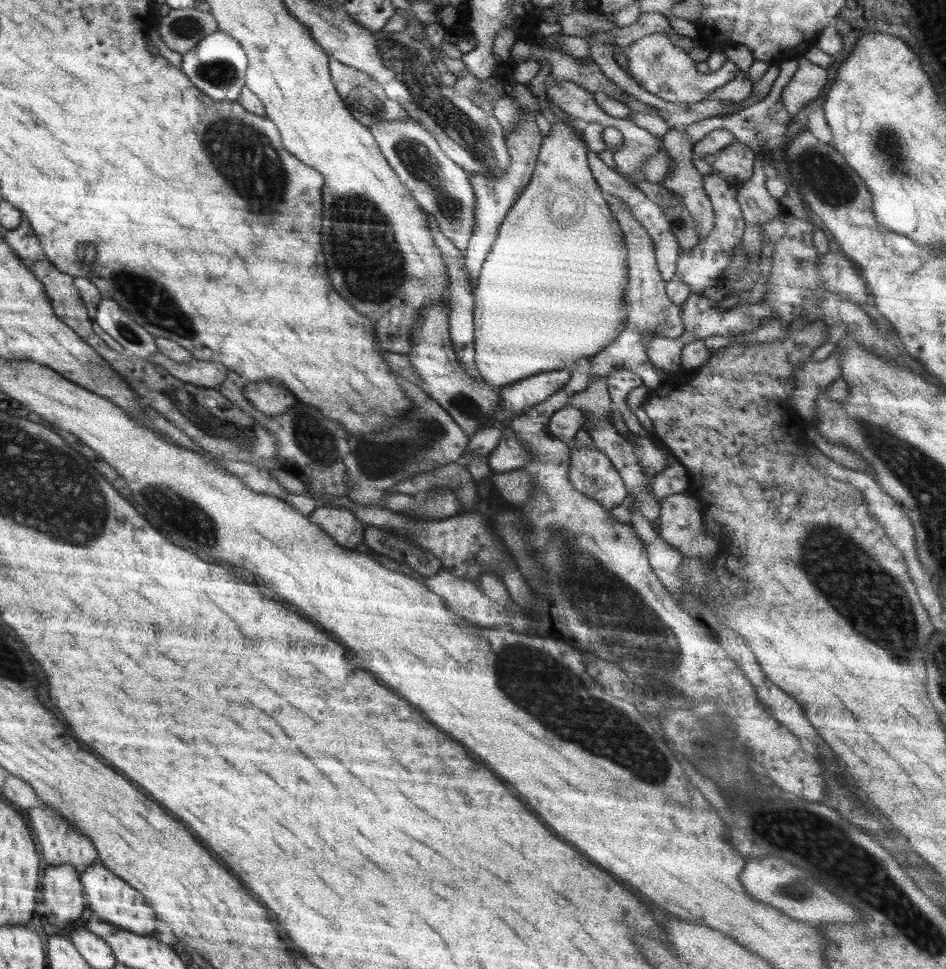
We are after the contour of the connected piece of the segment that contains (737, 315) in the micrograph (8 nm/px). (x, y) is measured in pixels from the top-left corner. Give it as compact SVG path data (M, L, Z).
M700 292L691 294L681 308L681 319L684 325L684 332L681 334L682 341L685 344L694 343L694 341L702 340L709 336L719 334L720 336L728 336L729 334L740 334L741 332L750 332L757 326L761 326L765 320L778 318L775 310L768 308L764 302L753 304L736 304L732 309L718 309L717 301L707 298Z

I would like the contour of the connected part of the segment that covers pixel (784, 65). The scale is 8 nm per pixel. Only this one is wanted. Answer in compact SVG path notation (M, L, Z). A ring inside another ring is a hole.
M793 57L788 61L782 62L780 64L779 75L773 83L768 95L758 103L740 109L737 113L730 116L713 116L707 119L697 120L691 125L686 126L685 133L690 137L693 146L697 142L700 142L700 140L702 140L702 138L704 138L709 132L723 128L724 130L732 132L738 141L750 146L756 154L758 152L764 152L771 139L785 134L786 127L793 119L782 104L781 94L786 84L790 82L792 75L797 71L798 67L798 59L793 59Z

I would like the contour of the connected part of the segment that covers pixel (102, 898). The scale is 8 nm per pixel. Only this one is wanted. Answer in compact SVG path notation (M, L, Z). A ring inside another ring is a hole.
M94 863L84 870L82 879L84 896L87 896L89 900L90 909L102 921L140 935L152 935L155 933L156 919L158 918L155 909L148 904L148 900L138 889L132 888L132 885L129 885L122 877L113 873L108 867Z

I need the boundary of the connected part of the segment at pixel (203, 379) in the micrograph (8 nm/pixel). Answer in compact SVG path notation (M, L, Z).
M160 352L152 355L151 360L167 369L172 376L180 377L180 380L192 384L200 384L201 387L216 389L230 374L228 368L216 361L192 359L180 362Z

